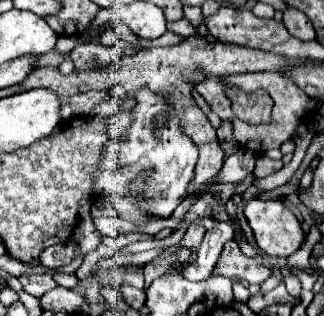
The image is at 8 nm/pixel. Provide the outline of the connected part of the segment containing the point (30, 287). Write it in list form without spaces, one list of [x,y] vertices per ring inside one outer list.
[[[39,273],[39,275],[21,275],[19,277],[23,289],[35,297],[41,297],[45,295],[47,291],[51,291],[55,287],[55,281],[51,275],[45,275],[45,273]]]

